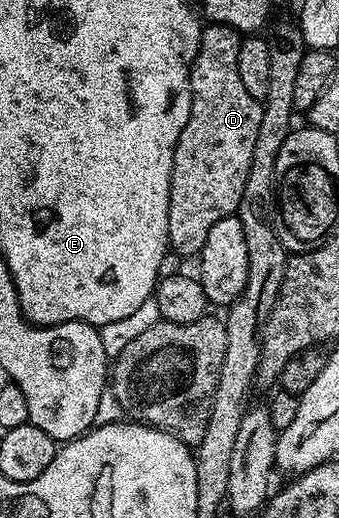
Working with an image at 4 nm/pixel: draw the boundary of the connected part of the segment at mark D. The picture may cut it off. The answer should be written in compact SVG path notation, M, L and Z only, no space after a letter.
M209 24L201 31L199 48L189 73L191 92L191 116L179 132L179 140L173 149L173 171L169 189L169 249L175 255L200 255L207 244L207 232L219 224L219 220L236 215L239 200L243 196L243 184L247 184L247 172L251 168L251 152L255 152L255 140L259 137L259 120L263 120L262 103L239 80L239 48L243 38L238 31L224 24Z

